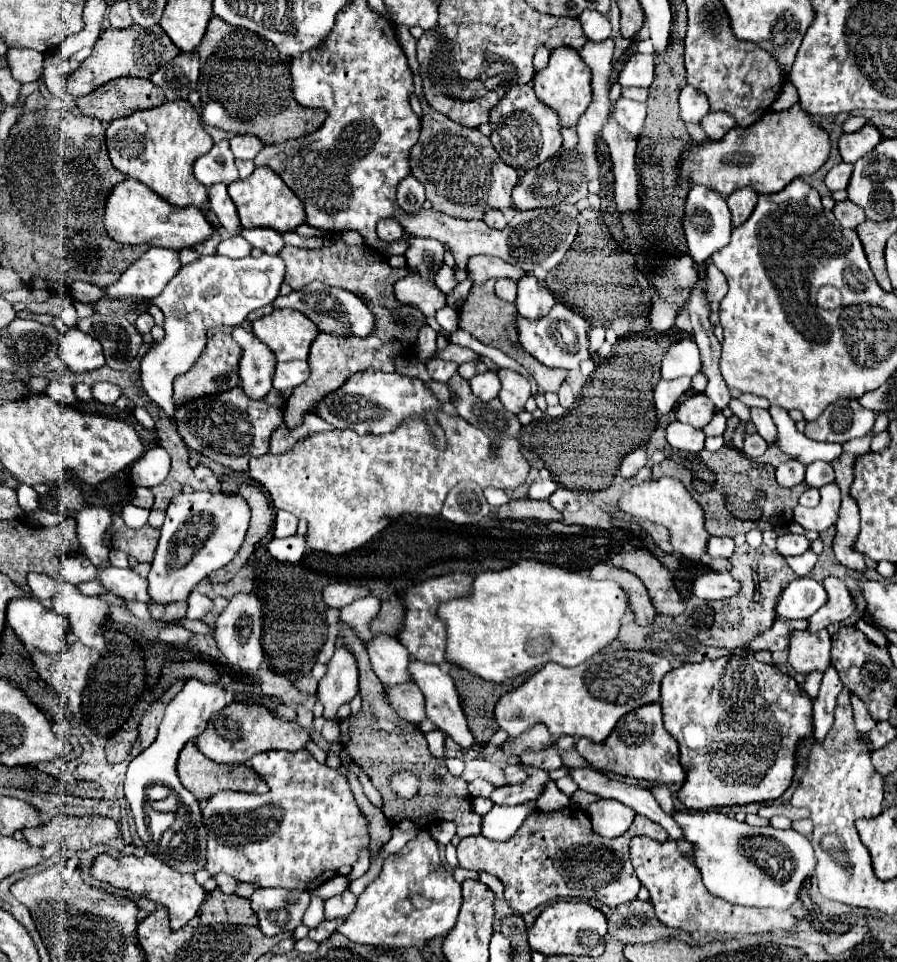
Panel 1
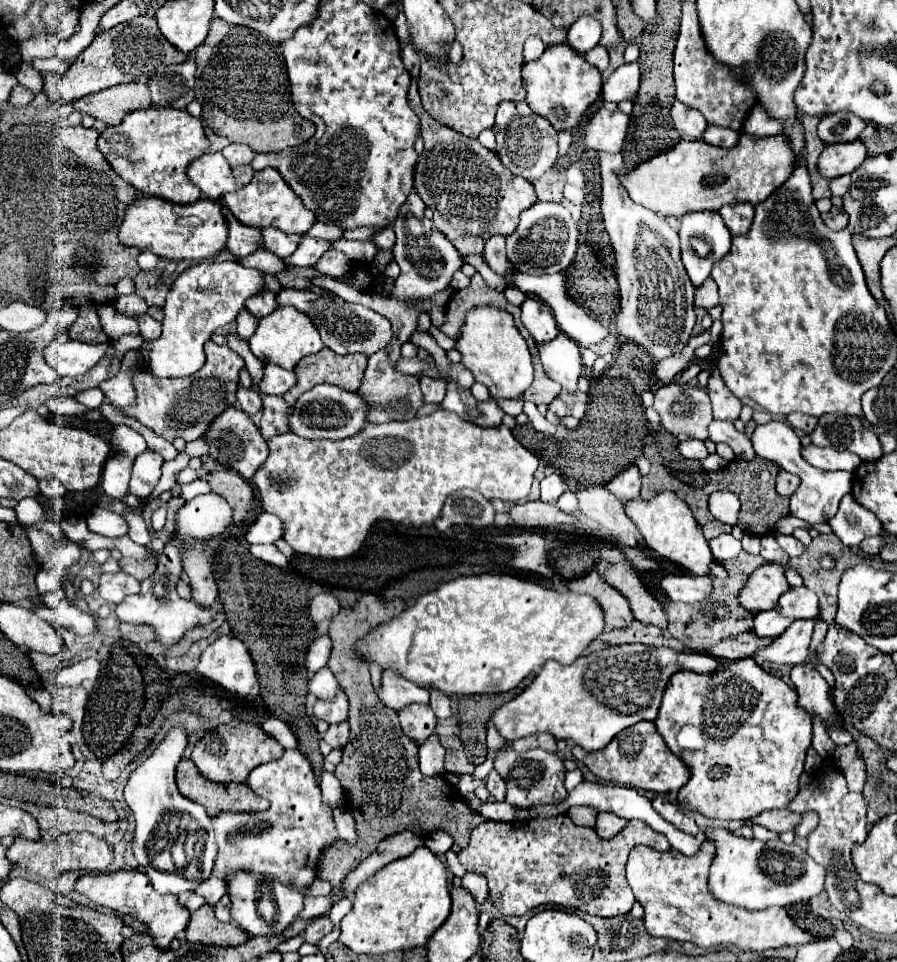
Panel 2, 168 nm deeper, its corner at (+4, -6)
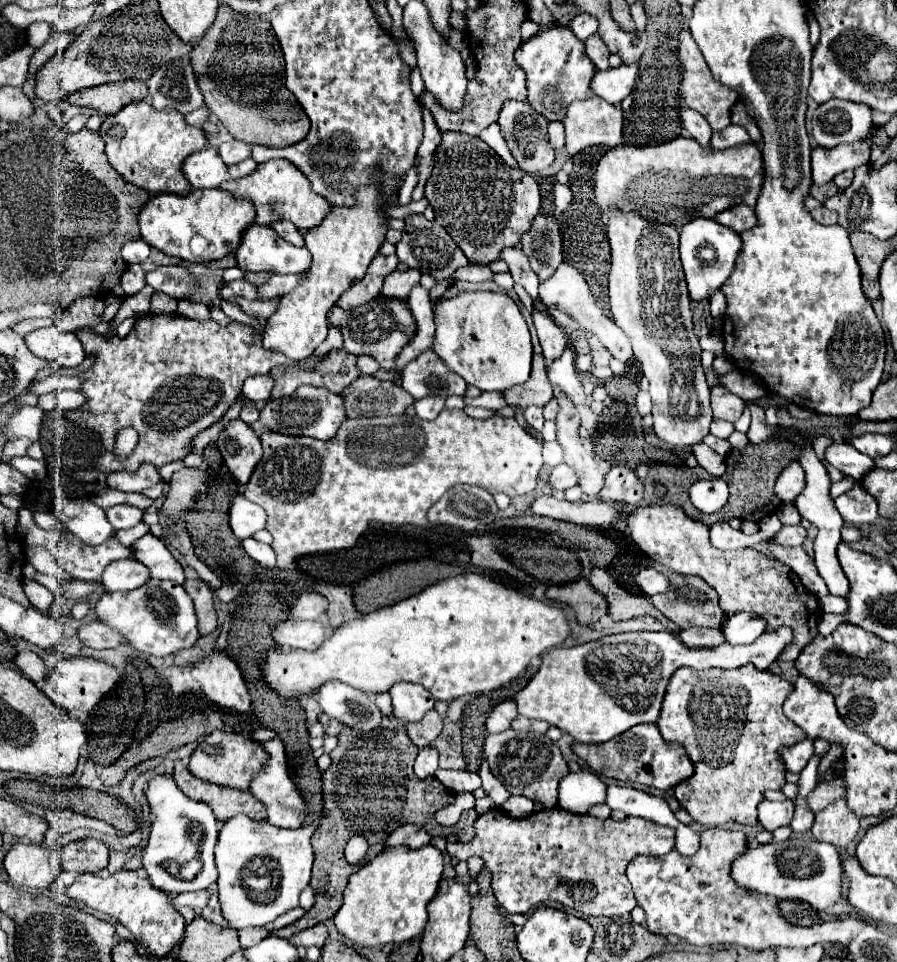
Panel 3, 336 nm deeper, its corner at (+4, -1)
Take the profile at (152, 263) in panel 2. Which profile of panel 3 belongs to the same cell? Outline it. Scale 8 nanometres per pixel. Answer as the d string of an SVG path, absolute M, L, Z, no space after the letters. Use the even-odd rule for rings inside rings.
M143 238L139 240L129 240L127 244L123 244L121 248L121 256L127 264L139 264L149 256L151 246L147 246L147 242Z

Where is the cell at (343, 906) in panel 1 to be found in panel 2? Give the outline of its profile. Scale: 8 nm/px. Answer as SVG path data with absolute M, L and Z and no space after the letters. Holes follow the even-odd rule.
M327 915L311 919L309 925L307 925L307 929L305 929L305 941L315 945L323 935L331 933L331 929L333 929L333 923L331 923L331 919Z

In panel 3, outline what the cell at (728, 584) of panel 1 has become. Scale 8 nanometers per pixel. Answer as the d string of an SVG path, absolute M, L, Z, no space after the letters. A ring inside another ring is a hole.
M643 568L641 572L637 572L633 576L635 584L641 588L641 592L645 596L653 596L653 594L659 594L659 592L665 592L669 590L669 578L653 568Z

